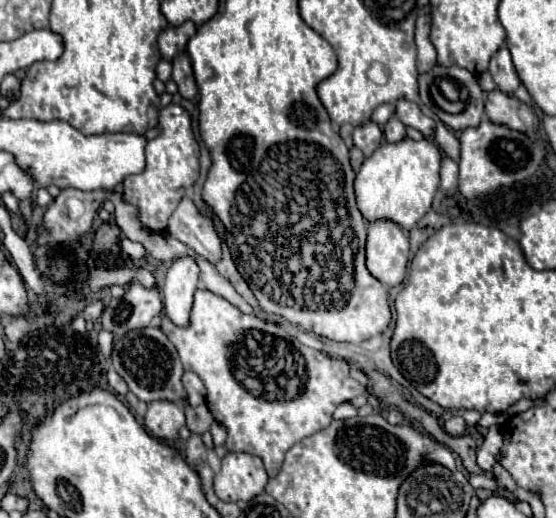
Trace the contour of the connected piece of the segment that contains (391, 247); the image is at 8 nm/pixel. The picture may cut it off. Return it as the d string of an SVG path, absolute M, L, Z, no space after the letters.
M373 220L367 226L367 270L387 286L405 278L409 236L393 220Z

